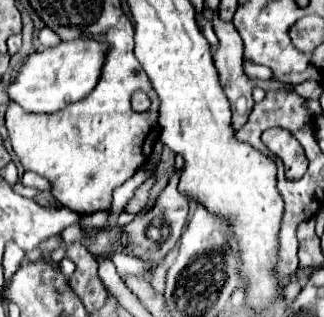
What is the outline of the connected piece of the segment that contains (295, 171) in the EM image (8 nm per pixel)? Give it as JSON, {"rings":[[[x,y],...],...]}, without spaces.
{"rings":[[[267,129],[262,133],[261,140],[265,146],[268,146],[270,152],[274,152],[278,158],[282,158],[288,178],[296,180],[296,178],[304,176],[304,172],[308,168],[308,160],[304,156],[302,146],[298,144],[296,138],[292,138],[292,134],[288,130]]]}

